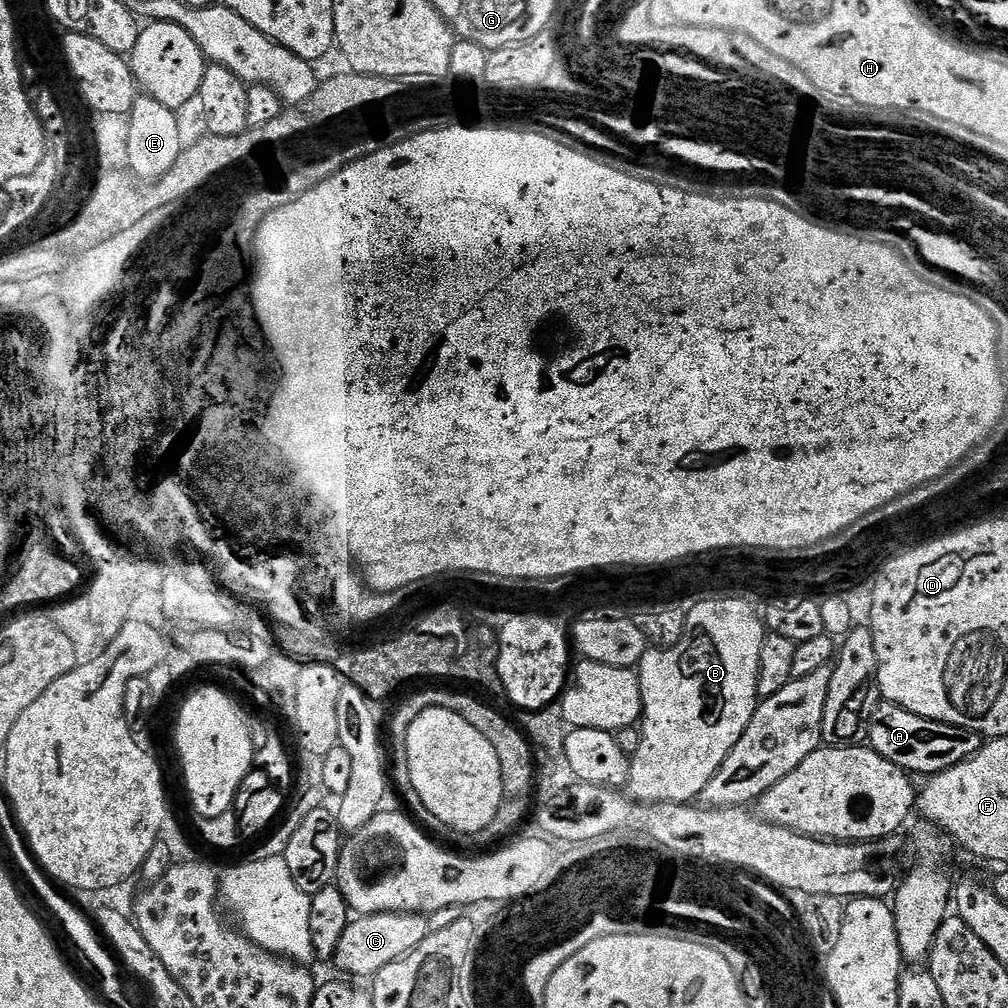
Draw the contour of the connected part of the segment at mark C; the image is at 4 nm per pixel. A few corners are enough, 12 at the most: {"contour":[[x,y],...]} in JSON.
{"contour":[[427,915],[349,919],[334,964],[371,978],[428,937]]}

